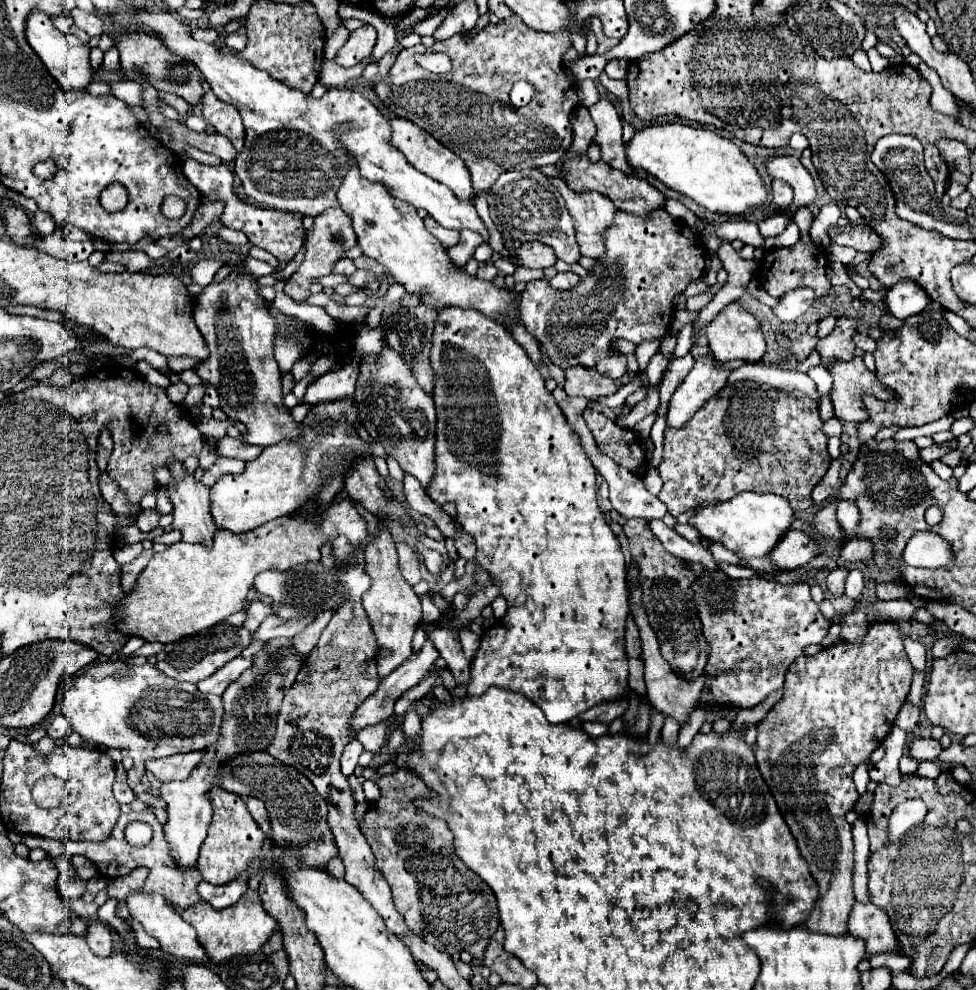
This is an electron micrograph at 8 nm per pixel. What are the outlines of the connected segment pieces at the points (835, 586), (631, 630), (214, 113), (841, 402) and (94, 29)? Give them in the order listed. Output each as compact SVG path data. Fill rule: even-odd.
M836 567L836 569L832 569L828 573L826 585L828 585L832 595L836 595L836 597L844 595L844 581L846 581L846 577L848 577L848 569L844 569L844 567Z
M628 617L628 623L626 623L626 653L628 653L628 657L636 657L636 659L642 657L640 637L638 637L638 629L636 629L636 623L632 621L632 617Z
M209 90L202 97L202 117L206 123L214 125L220 135L228 137L238 151L242 149L244 125L238 109L224 103Z
M854 357L852 361L836 361L830 369L834 377L832 385L832 405L838 419L844 421L866 421L868 411L864 409L862 397L872 395L880 401L896 399L896 393L890 393L886 385L882 385L874 373L870 373L864 367L864 361L860 357Z
M72 9L70 15L74 19L74 25L84 29L90 37L102 35L102 31L104 31L104 19L98 13L86 13L86 11L80 11L80 9Z

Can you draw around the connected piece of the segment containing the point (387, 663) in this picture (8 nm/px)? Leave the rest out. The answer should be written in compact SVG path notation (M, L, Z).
M382 531L376 539L372 539L364 549L364 571L372 579L370 589L362 595L362 605L368 613L368 621L376 635L378 657L376 669L380 677L392 673L398 665L402 665L412 655L412 637L422 621L422 605L412 587L404 581L398 571L398 553L396 543L392 541L388 531Z

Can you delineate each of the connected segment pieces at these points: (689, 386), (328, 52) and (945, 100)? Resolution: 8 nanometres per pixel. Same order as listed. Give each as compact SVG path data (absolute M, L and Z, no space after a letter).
M712 357L696 359L694 367L686 375L686 379L676 387L670 399L666 427L680 429L682 425L686 425L690 417L726 385L728 375L730 369L724 365L722 369L716 369L716 361Z
M340 27L334 35L328 35L326 37L326 47L324 47L324 57L334 59L336 51L346 43L346 39L348 39L348 31L344 27Z
M920 63L918 69L922 71L924 79L930 81L932 85L932 97L930 97L930 105L932 109L936 109L938 113L944 113L944 115L950 115L950 117L956 117L960 115L960 103L956 101L956 97L952 97L952 93L948 93L948 89L944 89L936 77L936 71L934 69L928 69L928 65Z

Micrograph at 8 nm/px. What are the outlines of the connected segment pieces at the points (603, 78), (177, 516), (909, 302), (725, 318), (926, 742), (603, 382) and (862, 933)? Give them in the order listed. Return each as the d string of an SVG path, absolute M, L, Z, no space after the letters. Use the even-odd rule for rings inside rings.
M603 72L598 78L600 83L607 89L612 95L622 98L629 97L629 90L626 80L611 80L608 75Z
M170 461L168 469L176 479L176 487L170 493L174 503L172 529L182 533L184 543L212 543L216 523L210 515L210 489L198 483L194 477L184 477L184 467L180 461Z
M898 281L886 295L886 309L898 319L922 313L930 303L928 293L916 285L916 281Z
M730 303L724 307L708 325L706 325L708 347L716 361L744 361L744 363L758 363L766 353L766 341L760 331L760 323L754 319L752 313L744 311L738 303Z
M916 739L910 743L910 757L918 761L934 761L942 751L940 741L936 739Z
M572 367L566 371L566 383L564 389L570 397L598 397L598 395L610 395L610 385L614 389L622 387L622 381L610 381L604 373L598 373L598 369L586 369L586 367Z
M854 903L854 909L850 913L848 919L848 933L856 939L866 941L866 951L868 953L896 953L896 955L904 955L900 953L900 949L896 949L896 935L892 933L892 925L888 921L888 913L872 903Z

